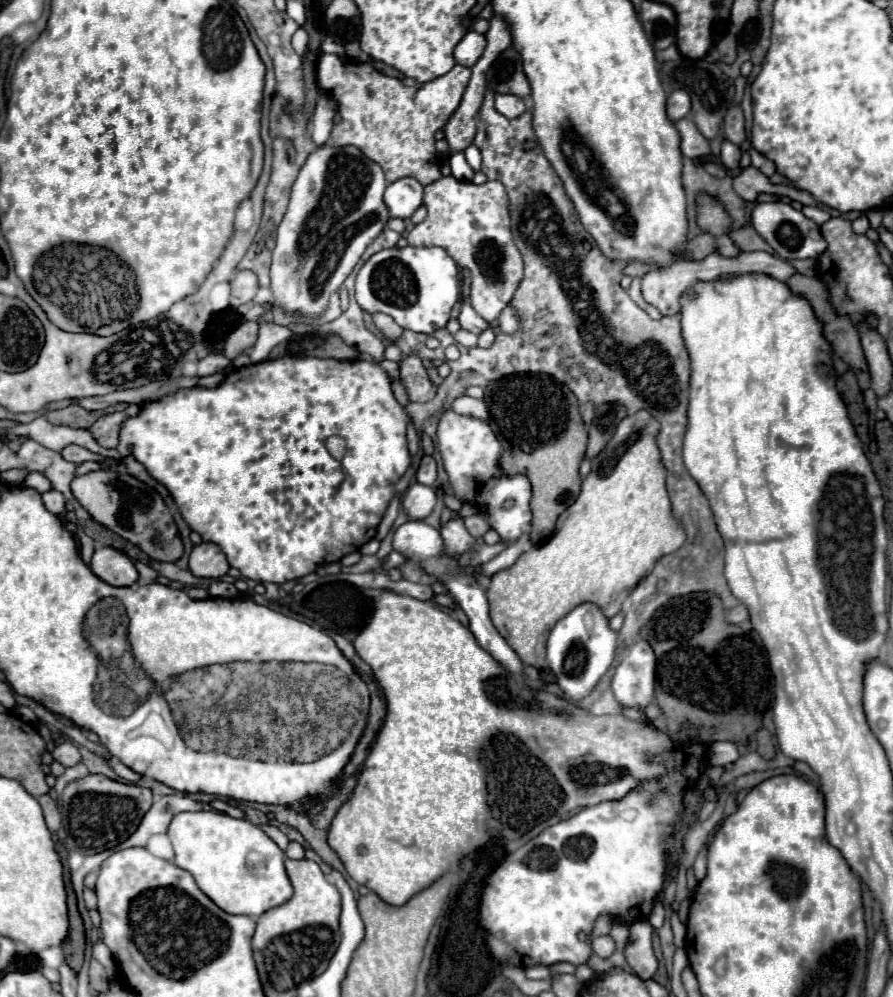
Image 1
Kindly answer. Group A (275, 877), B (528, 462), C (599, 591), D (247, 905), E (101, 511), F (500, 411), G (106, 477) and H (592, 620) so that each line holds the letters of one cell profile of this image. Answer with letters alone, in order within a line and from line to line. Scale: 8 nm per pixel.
A D
B F
C
E G
H

